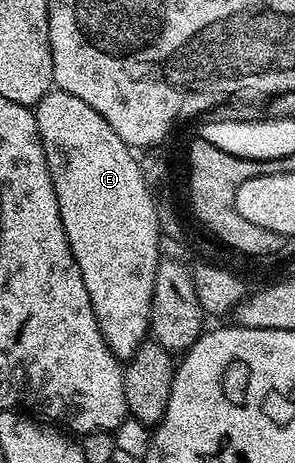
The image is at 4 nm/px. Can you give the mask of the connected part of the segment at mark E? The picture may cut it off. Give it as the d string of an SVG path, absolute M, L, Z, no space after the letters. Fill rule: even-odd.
M49 91L35 105L35 115L43 154L47 158L59 202L59 214L63 218L63 230L67 234L71 254L83 274L83 286L87 286L87 298L91 298L97 325L114 356L122 362L128 361L150 335L151 298L157 265L163 256L161 228L157 225L155 206L149 187L145 185L138 157L134 149L125 144L111 126L107 126L103 114L91 110L91 106L87 106L83 98L75 98L75 94Z

